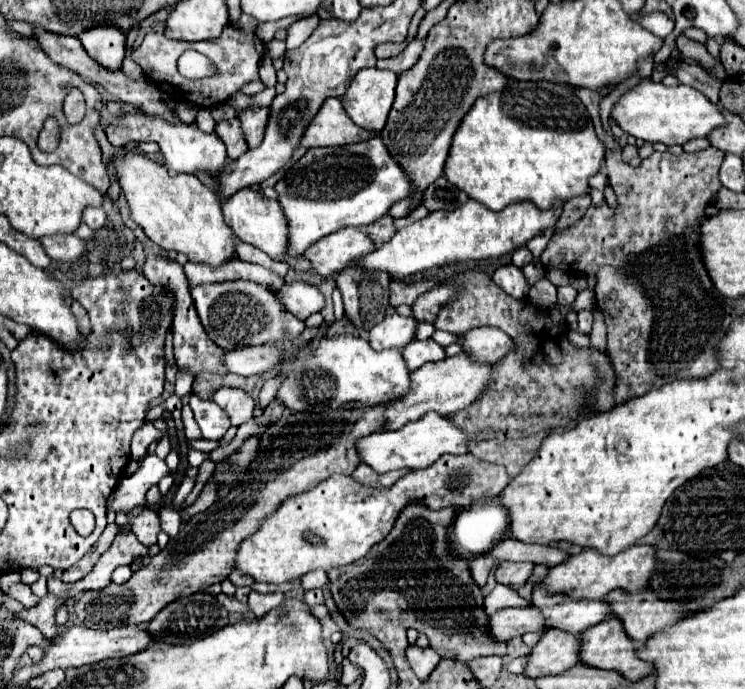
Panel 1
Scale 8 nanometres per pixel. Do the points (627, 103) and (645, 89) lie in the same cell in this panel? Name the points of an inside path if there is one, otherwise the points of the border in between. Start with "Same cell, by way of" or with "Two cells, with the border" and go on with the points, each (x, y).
Same cell, by way of (640, 99)

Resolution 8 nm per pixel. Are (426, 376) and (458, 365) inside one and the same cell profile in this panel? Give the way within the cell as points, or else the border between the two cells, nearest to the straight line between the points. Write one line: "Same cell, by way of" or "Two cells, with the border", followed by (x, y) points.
Same cell, by way of (442, 370)

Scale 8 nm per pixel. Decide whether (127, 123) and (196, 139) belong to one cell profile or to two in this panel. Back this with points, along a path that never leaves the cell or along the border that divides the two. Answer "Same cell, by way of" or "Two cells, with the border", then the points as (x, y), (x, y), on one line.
Same cell, by way of (148, 123), (174, 138), (186, 148), (198, 141)

